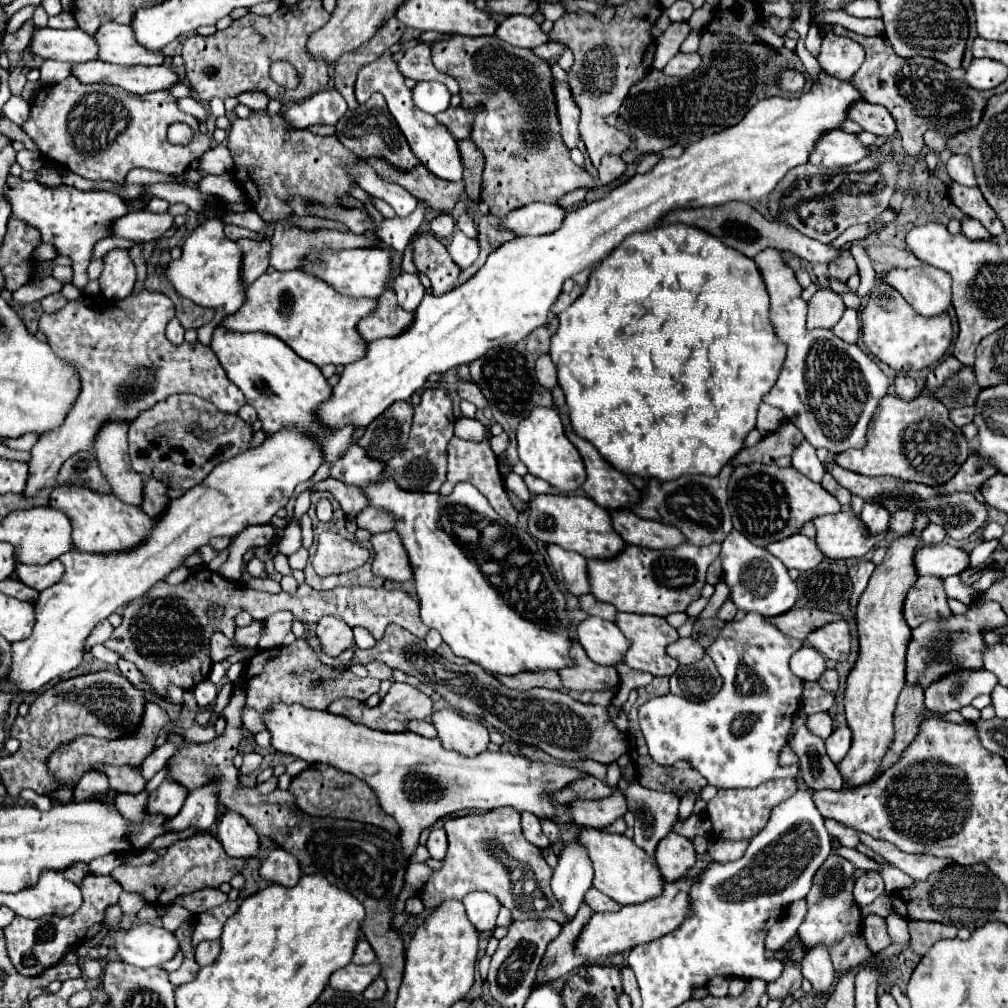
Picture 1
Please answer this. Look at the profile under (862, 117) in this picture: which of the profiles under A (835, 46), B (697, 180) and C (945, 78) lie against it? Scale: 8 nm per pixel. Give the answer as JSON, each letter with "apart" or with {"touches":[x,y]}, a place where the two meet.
{"A":"apart","B":{"touches":[851,106]},"C":{"touches":[885,108]}}

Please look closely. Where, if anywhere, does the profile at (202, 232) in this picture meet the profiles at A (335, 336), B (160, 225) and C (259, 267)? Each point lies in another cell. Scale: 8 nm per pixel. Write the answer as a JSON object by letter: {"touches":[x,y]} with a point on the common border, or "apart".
{"A":{"touches":[238,308]},"B":"apart","C":{"touches":[241,264]}}

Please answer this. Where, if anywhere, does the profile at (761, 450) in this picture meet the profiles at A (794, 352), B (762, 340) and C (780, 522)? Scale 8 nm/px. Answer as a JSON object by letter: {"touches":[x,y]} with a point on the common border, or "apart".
{"A":{"touches":[797,428]},"B":{"touches":[736,454]},"C":{"touches":[762,462]}}

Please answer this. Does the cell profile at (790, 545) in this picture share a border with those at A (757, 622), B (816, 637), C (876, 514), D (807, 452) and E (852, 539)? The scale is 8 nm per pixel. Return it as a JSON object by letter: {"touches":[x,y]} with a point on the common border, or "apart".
{"A":"apart","B":"apart","C":"apart","D":"apart","E":{"touches":[819,548]}}

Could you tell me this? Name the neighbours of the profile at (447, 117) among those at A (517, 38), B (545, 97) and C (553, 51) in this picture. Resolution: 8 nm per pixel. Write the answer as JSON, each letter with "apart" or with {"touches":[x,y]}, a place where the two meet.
{"A":"apart","B":{"touches":[475,116]},"C":"apart"}

